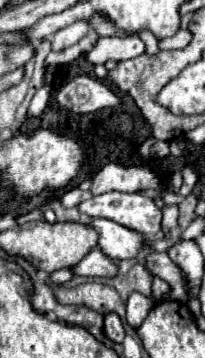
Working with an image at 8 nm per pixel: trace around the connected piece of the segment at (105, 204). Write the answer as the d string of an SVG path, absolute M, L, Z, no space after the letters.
M104 193L78 205L84 217L106 217L144 237L160 233L162 211L150 197L138 193Z

